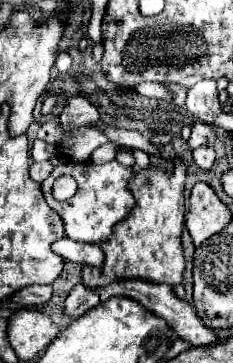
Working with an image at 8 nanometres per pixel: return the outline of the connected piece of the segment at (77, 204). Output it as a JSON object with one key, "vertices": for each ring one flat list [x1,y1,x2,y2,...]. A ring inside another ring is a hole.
{"vertices":[[110,161,106,165,94,165,94,163,62,163,58,167,54,167,54,171,50,173,50,177,42,183,42,193,46,203,60,213,64,227,66,227,66,235,74,241,82,241,82,243,102,243,106,241,112,231,114,225,124,221,128,217,128,213,134,209,136,201,132,197,132,191,128,187,130,179,132,179,132,169,120,165,118,161],[62,175,72,175,78,179,78,191,74,197,70,197,68,201,56,201,52,197,52,185,58,177]]}

